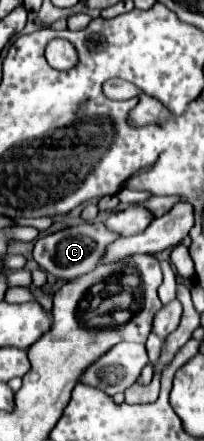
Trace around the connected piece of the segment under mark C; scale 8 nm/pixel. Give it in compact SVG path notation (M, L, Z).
M84 222L80 226L66 228L66 230L50 234L50 236L38 238L32 254L44 272L48 272L56 278L62 278L62 280L72 280L72 278L78 278L78 276L94 270L96 262L100 262L100 258L104 256L108 242L114 242L116 238L120 238L120 234L112 234L112 230L108 230L102 222Z

